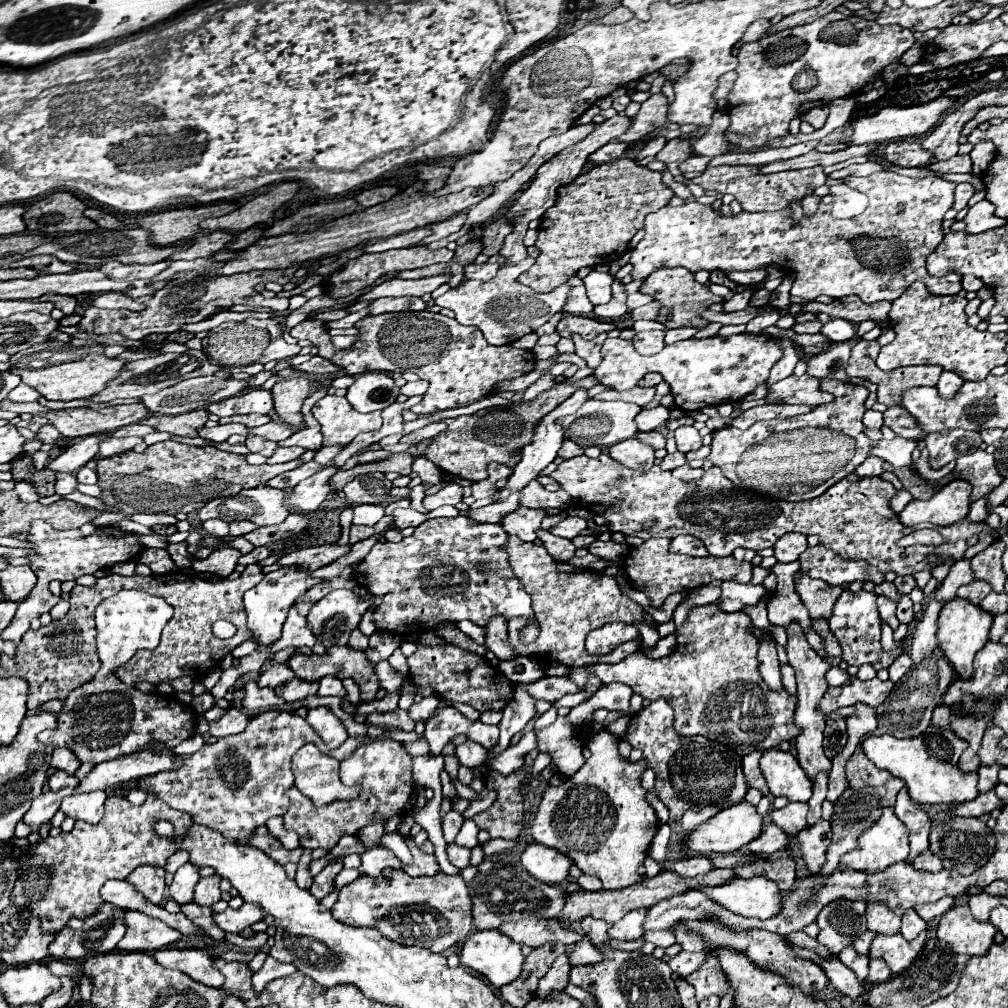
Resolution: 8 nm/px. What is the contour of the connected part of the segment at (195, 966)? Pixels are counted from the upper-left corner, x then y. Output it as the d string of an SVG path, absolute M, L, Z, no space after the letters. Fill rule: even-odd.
M160 950L156 952L156 962L164 968L180 970L212 988L222 988L224 974L214 968L212 958L204 950Z

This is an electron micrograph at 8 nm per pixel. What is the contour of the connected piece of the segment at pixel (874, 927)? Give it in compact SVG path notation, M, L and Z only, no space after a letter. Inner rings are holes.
M870 902L866 908L868 930L878 934L898 934L900 932L900 916L896 916L886 902Z

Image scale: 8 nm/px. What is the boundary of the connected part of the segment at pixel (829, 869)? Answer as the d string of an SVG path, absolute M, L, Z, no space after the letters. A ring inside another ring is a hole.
M860 748L854 752L854 756L850 758L850 762L846 764L846 774L848 774L850 788L840 796L838 802L834 802L834 816L830 820L832 840L830 840L828 850L826 850L826 864L816 874L818 878L830 876L838 868L840 856L846 854L846 852L850 852L850 850L854 850L858 846L858 836L862 832L866 832L872 824L878 822L882 810L886 806L892 806L894 804L898 790L904 786L904 782L892 778L890 772L884 772L884 770L876 768L872 764L872 760L868 760L866 754Z

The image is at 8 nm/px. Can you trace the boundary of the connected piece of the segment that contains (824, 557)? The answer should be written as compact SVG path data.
M818 544L814 548L806 548L800 554L800 574L806 572L810 578L824 580L826 584L850 584L850 582L884 582L884 574L870 566L866 560L848 560Z

